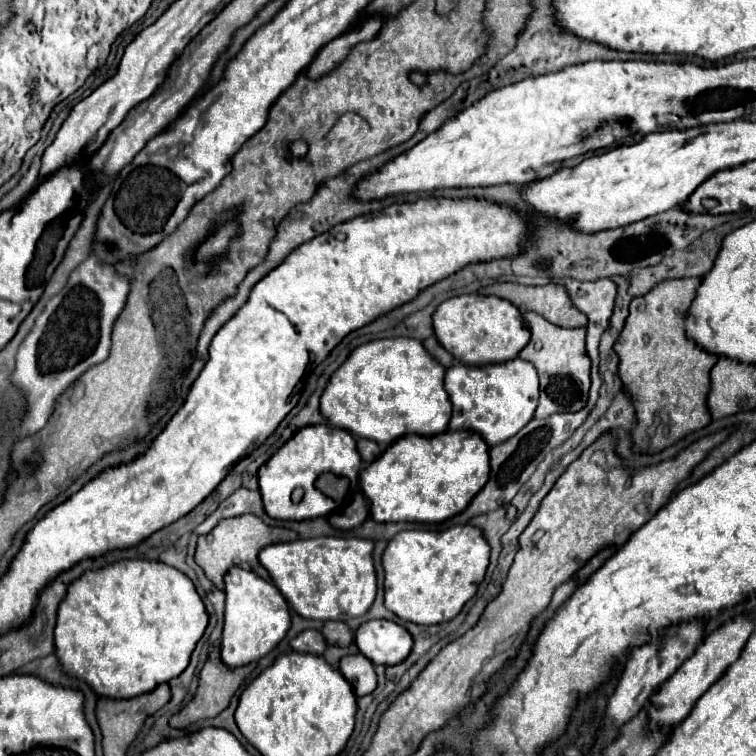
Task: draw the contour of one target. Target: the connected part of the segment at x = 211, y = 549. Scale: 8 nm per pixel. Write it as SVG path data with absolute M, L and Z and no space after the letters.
M242 514L242 516L220 520L212 532L208 532L206 536L200 536L194 558L196 558L198 566L204 570L204 574L208 576L208 580L212 580L214 586L222 590L224 588L222 578L224 578L226 570L232 568L232 566L240 566L244 570L250 570L250 572L258 574L264 580L270 580L268 572L258 562L258 552L268 544L290 542L290 540L296 540L296 538L298 538L298 534L288 530L288 528L270 528L260 518L256 518L252 514Z

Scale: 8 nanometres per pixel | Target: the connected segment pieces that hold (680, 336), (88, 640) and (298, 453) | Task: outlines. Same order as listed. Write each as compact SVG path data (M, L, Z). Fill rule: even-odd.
M674 278L656 284L648 294L634 298L630 304L630 316L626 318L626 326L620 332L620 338L614 346L620 356L620 378L624 386L632 392L636 404L636 428L632 430L632 440L640 452L658 452L666 446L672 446L676 440L686 434L704 428L710 422L708 412L708 394L710 394L710 370L716 364L718 356L706 352L686 334L686 314L696 296L702 278Z
M124 560L96 572L86 572L70 584L58 608L54 652L62 672L70 678L84 680L98 698L134 698L180 676L206 626L206 608L188 576L162 562Z
M326 424L306 426L294 438L290 438L258 470L264 510L272 518L278 518L278 520L310 520L310 518L328 516L332 510L338 508L338 504L316 488L316 478L324 472L334 472L338 476L354 476L354 484L356 484L360 466L362 466L362 460L356 450L356 440L352 438L352 434L348 430L326 426ZM296 488L304 490L304 496L298 504L292 502L292 498L290 498Z

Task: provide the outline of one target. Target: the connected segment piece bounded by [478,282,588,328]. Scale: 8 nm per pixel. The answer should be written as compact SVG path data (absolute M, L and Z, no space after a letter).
M514 282L490 284L478 290L480 294L498 296L512 302L520 312L538 312L548 322L562 328L586 326L588 318L576 306L572 306L568 292L562 286L546 284L546 286L522 286Z

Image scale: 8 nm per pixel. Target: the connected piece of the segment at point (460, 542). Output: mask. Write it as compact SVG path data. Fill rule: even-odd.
M456 524L442 532L426 530L404 530L398 532L382 554L384 568L384 606L398 618L414 624L440 624L452 620L462 606L476 594L478 584L484 580L490 558L490 546L482 532L470 524Z

